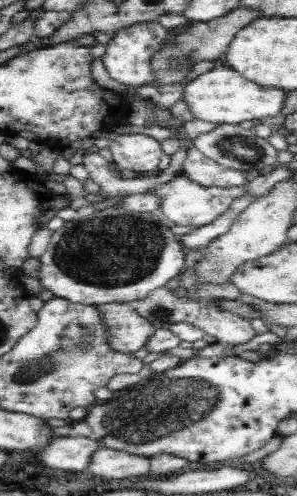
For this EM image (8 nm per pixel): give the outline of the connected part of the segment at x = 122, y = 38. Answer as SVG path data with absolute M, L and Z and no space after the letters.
M156 21L136 23L112 36L101 60L109 76L117 82L133 87L141 86L141 84L152 85L158 82L153 67L155 54L160 54L171 45L175 47L177 33L178 31L167 29Z

